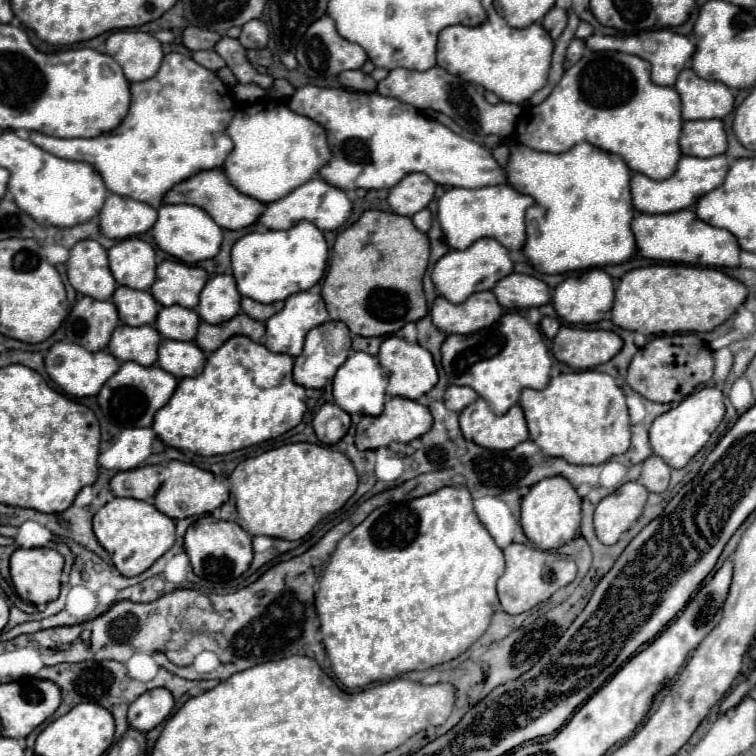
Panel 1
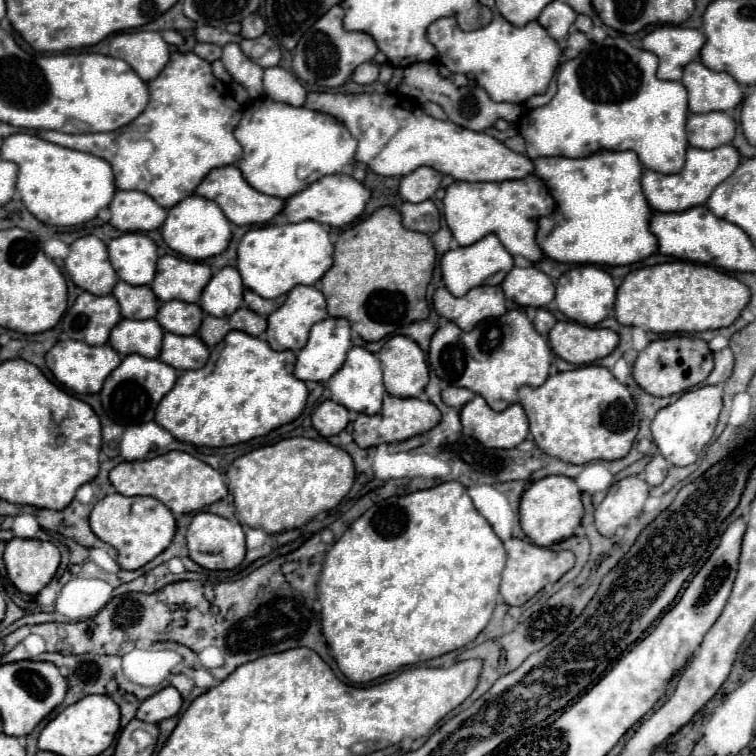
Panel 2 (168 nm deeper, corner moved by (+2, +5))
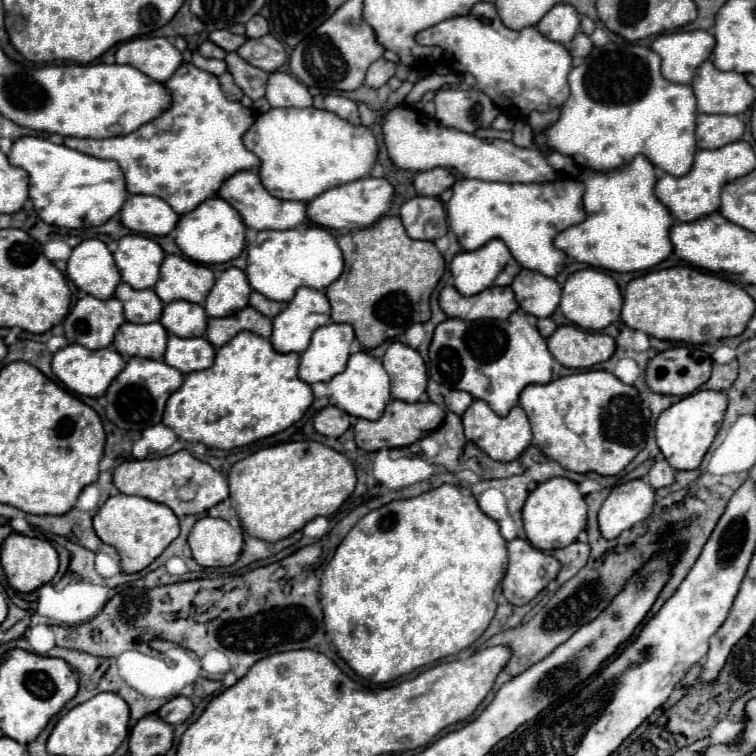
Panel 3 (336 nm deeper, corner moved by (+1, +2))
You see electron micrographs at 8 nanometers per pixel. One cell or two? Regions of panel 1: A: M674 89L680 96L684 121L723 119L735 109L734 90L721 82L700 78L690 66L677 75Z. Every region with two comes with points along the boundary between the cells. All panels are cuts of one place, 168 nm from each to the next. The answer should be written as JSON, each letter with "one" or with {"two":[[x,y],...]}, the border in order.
{"A":"one"}

